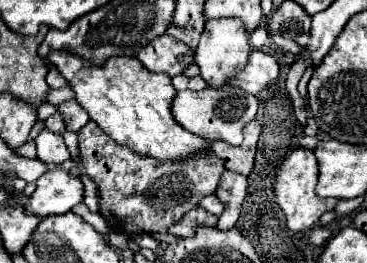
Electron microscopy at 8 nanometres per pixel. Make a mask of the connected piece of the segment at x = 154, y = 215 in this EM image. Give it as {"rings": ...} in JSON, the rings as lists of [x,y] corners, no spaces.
{"rings":[[[89,122],[79,132],[79,166],[83,174],[87,174],[99,190],[99,212],[105,218],[111,232],[125,234],[125,236],[143,236],[143,234],[169,234],[169,228],[181,220],[185,212],[195,208],[199,200],[207,194],[213,194],[219,176],[225,170],[221,160],[209,154],[197,154],[193,160],[187,162],[159,162],[149,156],[137,156],[129,152],[129,148],[115,144],[95,122]]]}

